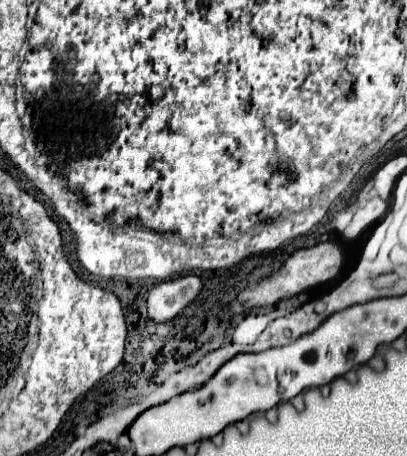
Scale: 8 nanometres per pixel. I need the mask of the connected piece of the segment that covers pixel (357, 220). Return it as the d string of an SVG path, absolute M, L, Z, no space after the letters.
M379 196L371 198L361 210L355 212L353 222L343 230L343 238L345 238L345 240L353 240L353 238L357 238L357 236L361 234L361 230L363 230L365 226L377 222L377 220L387 212L387 208L389 208L387 200L383 200L383 198L379 198Z

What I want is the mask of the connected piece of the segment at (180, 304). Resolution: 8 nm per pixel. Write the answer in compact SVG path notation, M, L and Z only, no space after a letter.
M183 276L157 284L147 298L149 318L153 322L171 322L185 312L201 294L203 280L199 276Z

